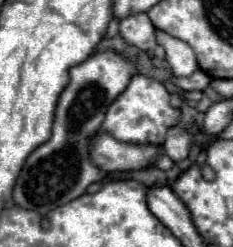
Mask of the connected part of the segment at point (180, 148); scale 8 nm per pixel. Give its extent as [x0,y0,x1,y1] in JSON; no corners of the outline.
[162,125,194,163]

